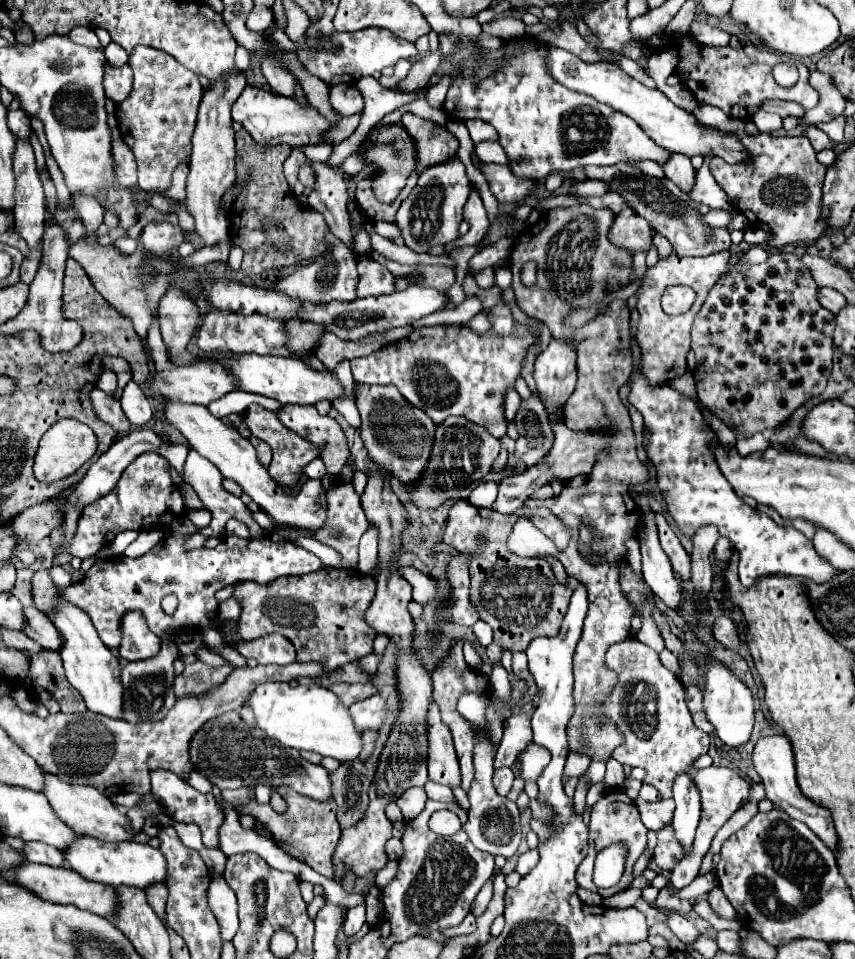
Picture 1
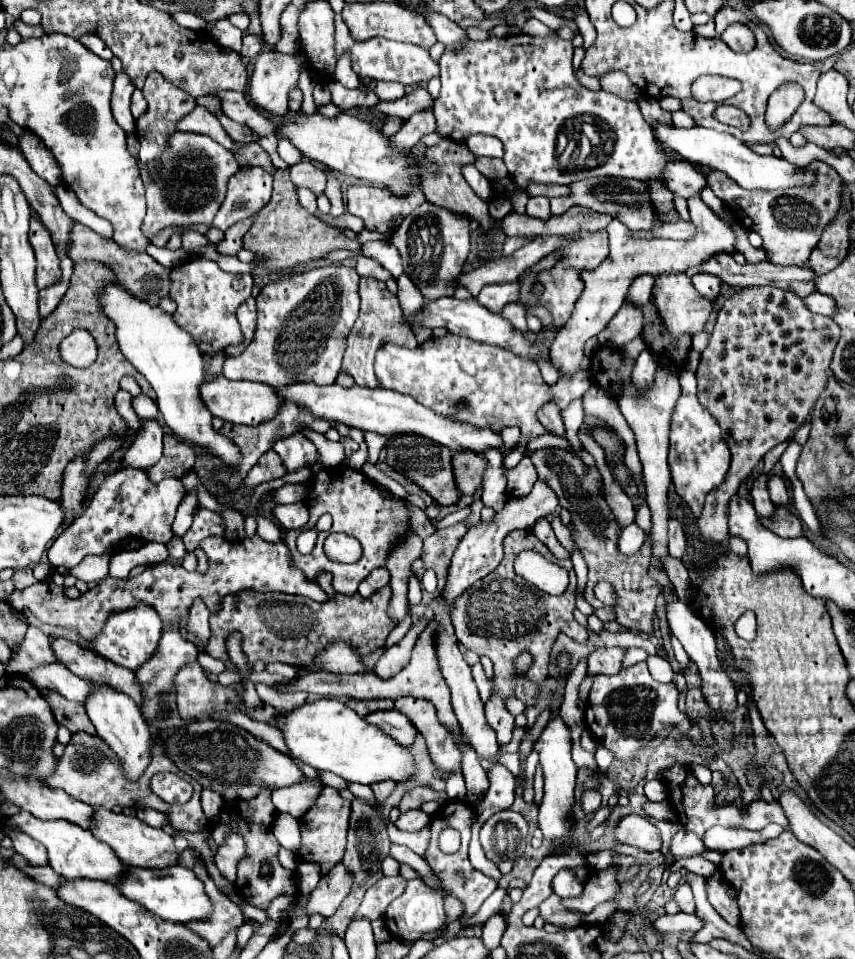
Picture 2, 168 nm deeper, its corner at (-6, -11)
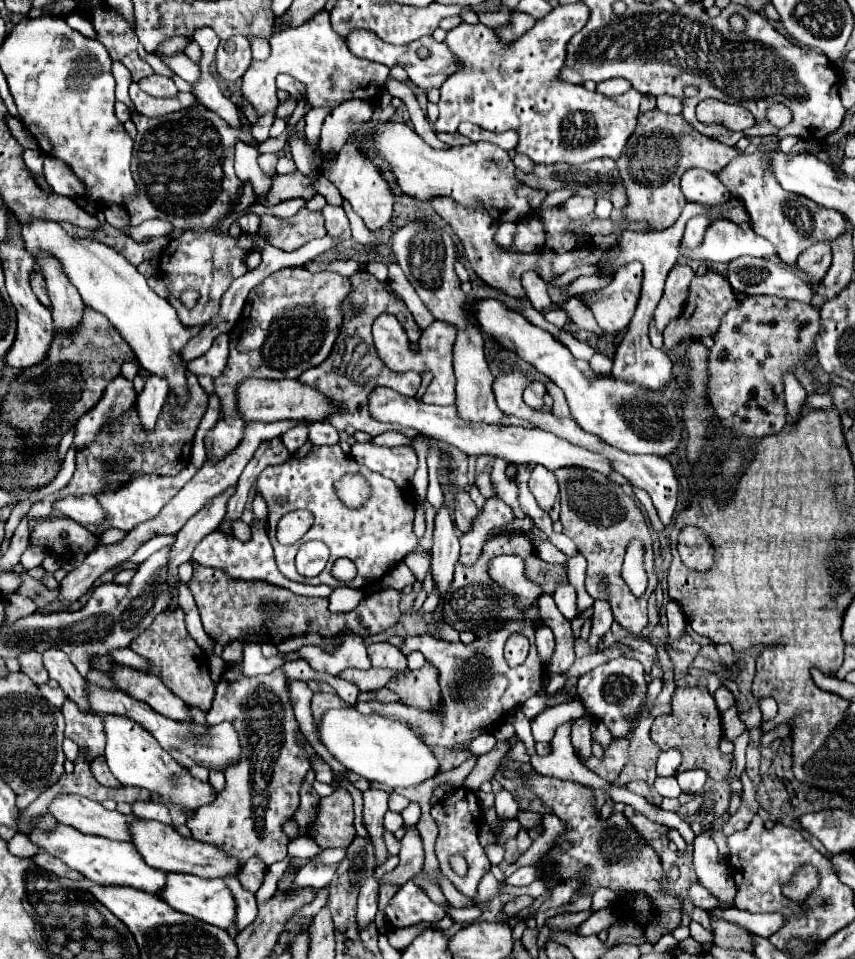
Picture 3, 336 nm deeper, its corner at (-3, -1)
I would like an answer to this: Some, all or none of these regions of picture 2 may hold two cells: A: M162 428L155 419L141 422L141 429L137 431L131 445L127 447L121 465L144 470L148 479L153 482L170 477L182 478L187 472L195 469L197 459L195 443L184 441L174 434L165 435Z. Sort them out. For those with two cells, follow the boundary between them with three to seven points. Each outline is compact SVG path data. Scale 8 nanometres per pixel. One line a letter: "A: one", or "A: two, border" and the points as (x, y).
A: two, border (164, 434), (162, 436), (161, 457), (152, 465), (143, 469)

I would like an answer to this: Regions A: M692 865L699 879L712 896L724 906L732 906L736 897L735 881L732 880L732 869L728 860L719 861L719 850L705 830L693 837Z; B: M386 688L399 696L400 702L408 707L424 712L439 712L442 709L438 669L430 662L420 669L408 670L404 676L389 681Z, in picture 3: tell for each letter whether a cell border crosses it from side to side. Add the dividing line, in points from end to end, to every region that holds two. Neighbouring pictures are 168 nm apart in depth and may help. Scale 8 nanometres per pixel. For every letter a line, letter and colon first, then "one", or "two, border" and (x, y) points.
A: one
B: one

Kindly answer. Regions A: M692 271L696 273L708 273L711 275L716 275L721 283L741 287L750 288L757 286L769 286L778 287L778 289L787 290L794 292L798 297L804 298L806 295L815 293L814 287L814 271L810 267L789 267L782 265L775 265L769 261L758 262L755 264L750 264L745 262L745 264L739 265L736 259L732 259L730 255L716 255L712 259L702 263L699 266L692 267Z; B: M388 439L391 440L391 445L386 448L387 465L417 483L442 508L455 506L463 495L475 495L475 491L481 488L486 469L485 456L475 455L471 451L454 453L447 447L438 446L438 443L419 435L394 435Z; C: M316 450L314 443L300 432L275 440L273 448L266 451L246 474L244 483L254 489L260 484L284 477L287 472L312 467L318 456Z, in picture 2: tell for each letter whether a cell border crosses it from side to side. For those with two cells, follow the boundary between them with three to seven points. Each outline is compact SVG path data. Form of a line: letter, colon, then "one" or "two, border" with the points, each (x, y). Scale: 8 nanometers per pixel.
A: one
B: two, border (454, 453), (452, 455), (454, 483), (462, 496)
C: two, border (273, 448), (281, 460), (287, 471)

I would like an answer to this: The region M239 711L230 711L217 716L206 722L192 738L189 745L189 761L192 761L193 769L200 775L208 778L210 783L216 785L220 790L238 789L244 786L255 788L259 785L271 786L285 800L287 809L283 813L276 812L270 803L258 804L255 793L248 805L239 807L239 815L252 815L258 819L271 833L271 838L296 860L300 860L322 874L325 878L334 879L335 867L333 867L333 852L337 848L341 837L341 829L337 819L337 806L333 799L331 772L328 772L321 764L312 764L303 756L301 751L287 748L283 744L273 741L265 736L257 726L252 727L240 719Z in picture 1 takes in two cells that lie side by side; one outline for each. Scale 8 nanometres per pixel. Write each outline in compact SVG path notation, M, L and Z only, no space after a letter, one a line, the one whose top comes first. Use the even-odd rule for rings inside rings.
M239 711L226 712L206 722L194 734L189 745L189 761L192 761L194 770L220 790L259 785L278 789L285 785L317 802L326 803L333 799L331 772L321 764L309 762L301 756L301 751L273 741L260 728L252 727L240 718Z
M285 785L276 790L287 805L287 809L283 813L276 812L270 803L258 804L255 793L252 793L249 804L239 807L239 815L250 814L258 819L270 831L271 838L286 854L290 854L296 860L307 864L312 870L322 874L325 878L334 879L333 852L336 850L341 837L337 806L335 806L334 801L317 802L317 800L303 796Z

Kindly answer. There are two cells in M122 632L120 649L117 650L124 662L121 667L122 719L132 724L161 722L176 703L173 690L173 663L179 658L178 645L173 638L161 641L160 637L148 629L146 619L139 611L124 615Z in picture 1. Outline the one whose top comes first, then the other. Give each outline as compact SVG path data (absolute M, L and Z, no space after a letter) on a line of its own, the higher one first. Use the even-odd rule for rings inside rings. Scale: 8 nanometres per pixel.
M139 611L124 615L122 632L120 649L117 650L122 662L141 662L160 652L160 637L148 629L146 619Z
M174 639L161 641L160 652L153 658L141 662L124 662L121 667L123 687L122 719L132 724L146 722L156 723L164 720L169 710L176 703L173 690L175 672L173 663L179 658L179 648Z

